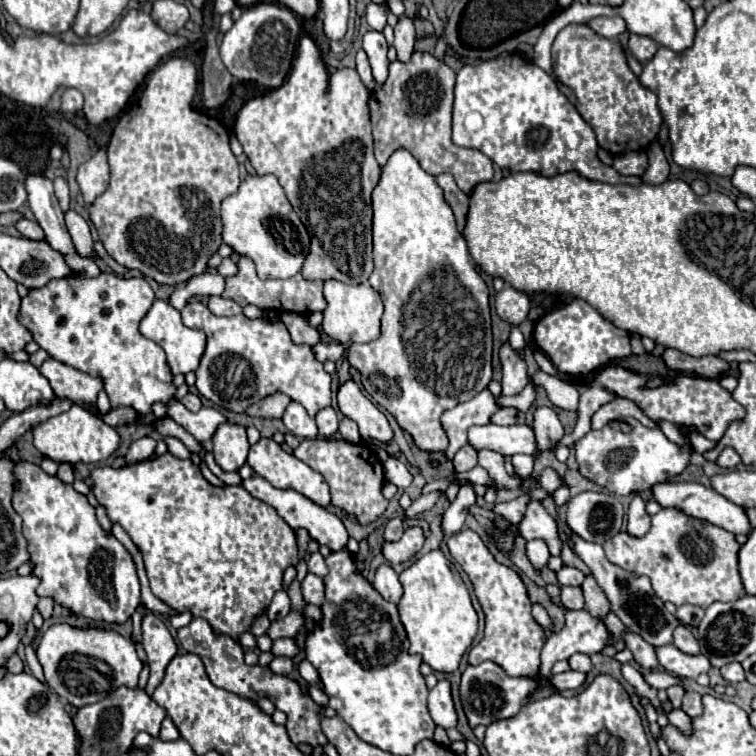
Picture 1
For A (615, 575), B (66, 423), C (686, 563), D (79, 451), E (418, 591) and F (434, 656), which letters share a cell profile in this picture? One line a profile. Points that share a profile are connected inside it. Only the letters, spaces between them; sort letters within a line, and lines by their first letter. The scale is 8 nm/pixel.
A
B D
C
E F

